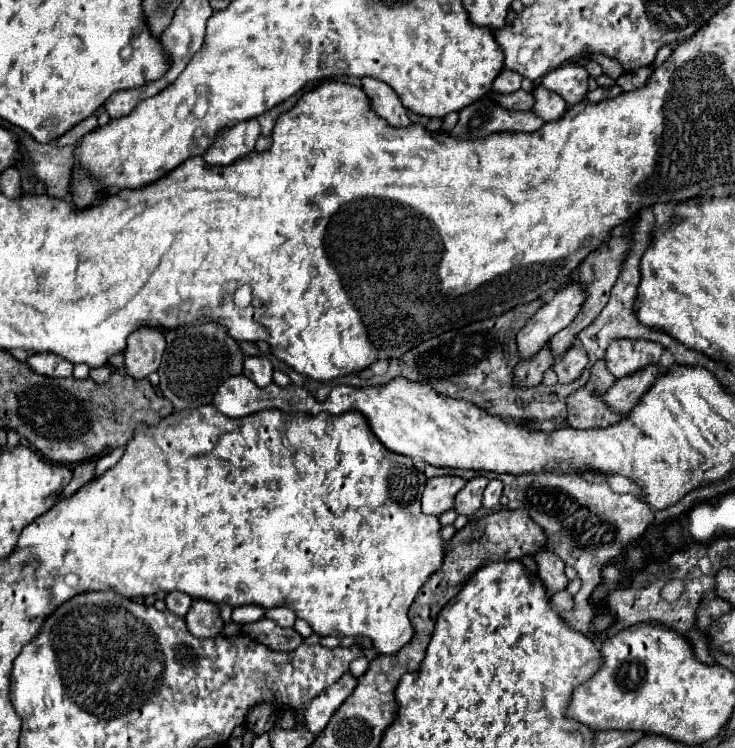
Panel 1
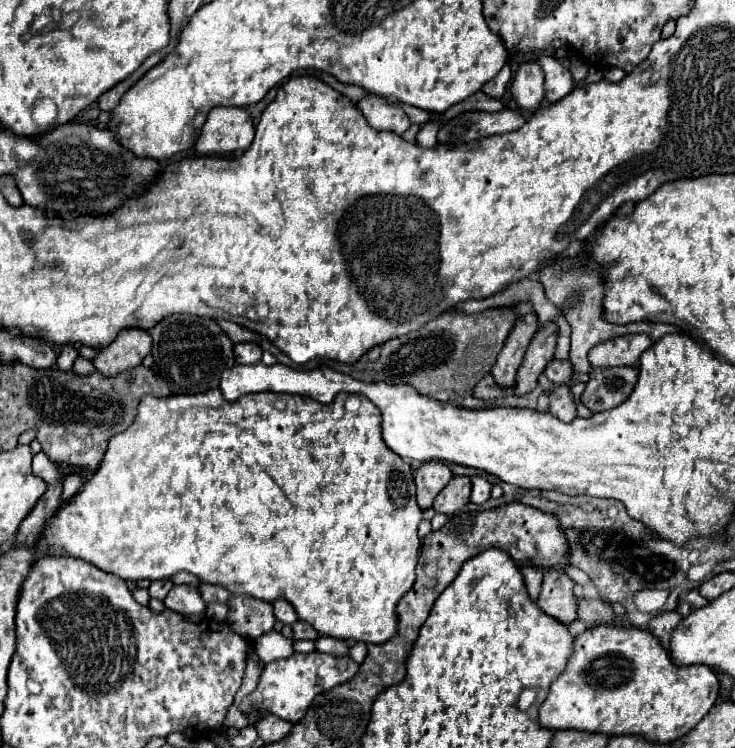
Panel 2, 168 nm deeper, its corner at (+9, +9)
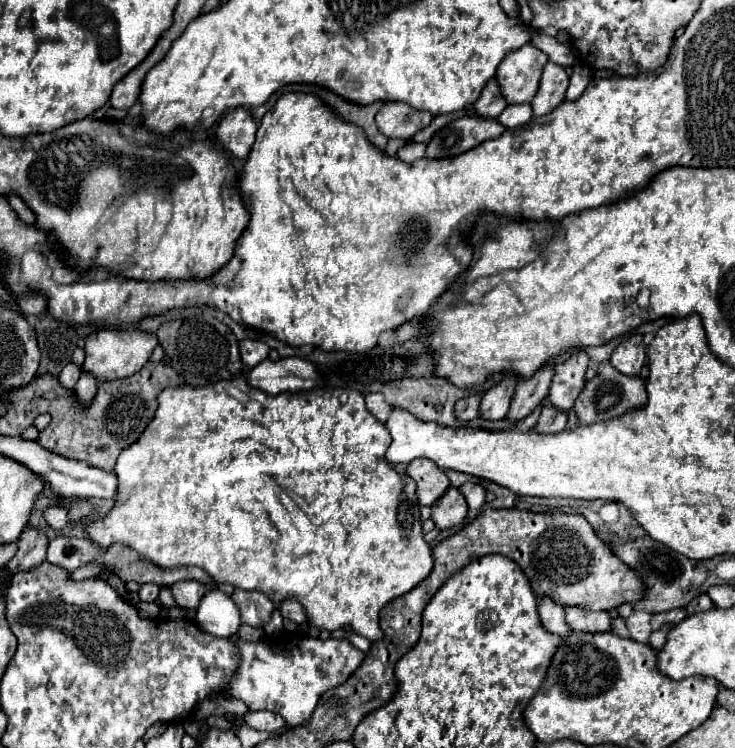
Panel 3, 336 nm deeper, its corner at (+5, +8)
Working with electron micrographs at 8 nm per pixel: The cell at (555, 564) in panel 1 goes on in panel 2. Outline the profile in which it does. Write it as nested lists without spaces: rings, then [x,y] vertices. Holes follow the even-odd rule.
[[[561,571],[543,573],[543,591],[537,605],[563,625],[569,625],[577,619],[577,597],[573,595],[575,583]]]

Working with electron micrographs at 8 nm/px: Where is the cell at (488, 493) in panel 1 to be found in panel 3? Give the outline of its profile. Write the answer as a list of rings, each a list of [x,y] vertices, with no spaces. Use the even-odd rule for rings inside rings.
[[[467,482],[461,486],[461,492],[467,498],[467,504],[471,510],[479,510],[485,506],[485,488],[477,482]]]

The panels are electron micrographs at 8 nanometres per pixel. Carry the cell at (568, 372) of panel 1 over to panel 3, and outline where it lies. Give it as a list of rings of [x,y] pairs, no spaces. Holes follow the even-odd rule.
[[[577,352],[571,356],[567,362],[555,366],[555,376],[549,388],[547,400],[561,408],[561,410],[571,410],[579,392],[585,386],[585,370],[587,370],[589,358],[583,352]]]

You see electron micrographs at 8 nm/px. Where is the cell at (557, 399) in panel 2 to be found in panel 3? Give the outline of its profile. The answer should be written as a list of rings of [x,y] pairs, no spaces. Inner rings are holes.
[[[549,402],[543,406],[539,422],[535,426],[537,432],[561,432],[567,426],[567,412],[553,408]]]

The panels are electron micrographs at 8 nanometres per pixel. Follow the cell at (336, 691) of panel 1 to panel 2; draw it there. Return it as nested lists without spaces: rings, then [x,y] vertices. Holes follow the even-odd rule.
[[[321,651],[294,652],[287,659],[277,659],[263,667],[255,691],[249,693],[247,697],[243,697],[241,711],[249,713],[251,709],[259,709],[259,711],[279,715],[285,721],[297,723],[299,719],[303,719],[303,715],[305,715],[307,707],[311,705],[311,701],[315,699],[315,695],[353,679],[357,669],[359,669],[359,665],[349,655],[329,655],[329,653],[321,653]]]

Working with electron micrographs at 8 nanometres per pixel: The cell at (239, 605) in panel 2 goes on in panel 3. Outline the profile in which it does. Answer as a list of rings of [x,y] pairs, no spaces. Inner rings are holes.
[[[237,588],[231,598],[239,608],[241,624],[263,628],[271,620],[273,602],[263,592],[247,592],[247,590]]]

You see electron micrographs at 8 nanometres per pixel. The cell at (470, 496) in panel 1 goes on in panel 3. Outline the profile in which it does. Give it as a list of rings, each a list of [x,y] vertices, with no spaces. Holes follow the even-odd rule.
[[[449,488],[433,506],[431,506],[431,520],[439,530],[451,528],[459,524],[467,516],[469,506],[465,504],[465,496],[461,496],[459,488]]]

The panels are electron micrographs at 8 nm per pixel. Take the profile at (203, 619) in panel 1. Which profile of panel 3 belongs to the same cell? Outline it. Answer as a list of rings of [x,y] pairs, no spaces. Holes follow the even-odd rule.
[[[185,580],[185,582],[175,582],[171,586],[171,592],[181,608],[197,608],[201,598],[205,596],[205,586],[195,580]]]

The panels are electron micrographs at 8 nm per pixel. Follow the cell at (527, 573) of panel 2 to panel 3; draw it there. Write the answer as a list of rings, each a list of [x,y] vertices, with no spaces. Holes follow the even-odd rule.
[[[547,596],[545,598],[539,598],[539,618],[541,618],[541,624],[553,632],[553,634],[559,634],[559,636],[567,636],[571,630],[569,626],[565,624],[565,614],[563,614],[563,606],[559,604],[553,604],[553,600],[549,600]]]

